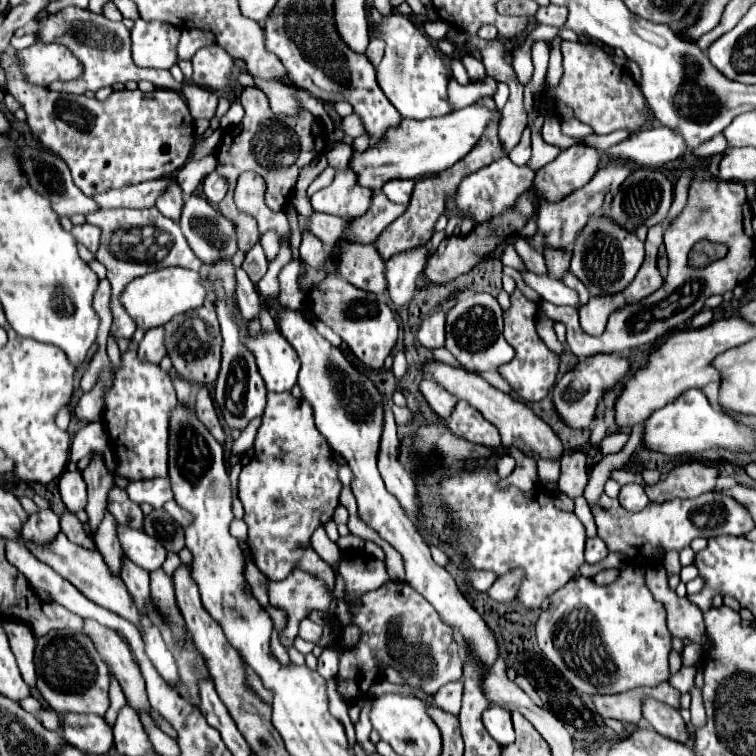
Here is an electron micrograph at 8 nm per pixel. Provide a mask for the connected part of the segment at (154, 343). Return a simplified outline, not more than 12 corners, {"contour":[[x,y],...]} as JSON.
{"contour":[[163,328],[145,332],[139,356],[159,364],[165,352]]}

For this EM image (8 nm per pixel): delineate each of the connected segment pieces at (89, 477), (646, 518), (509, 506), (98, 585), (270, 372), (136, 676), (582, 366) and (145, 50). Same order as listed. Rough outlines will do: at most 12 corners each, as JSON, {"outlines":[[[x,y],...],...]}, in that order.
{"outlines":[[[101,454],[81,470],[89,492],[89,526],[95,532],[107,510],[113,474]],[[719,492],[627,512],[609,496],[593,508],[609,552],[641,562],[657,546],[745,536],[743,504]],[[495,468],[441,484],[475,570],[521,566],[539,608],[583,560],[585,528]],[[61,532],[51,544],[19,538],[95,604],[133,622],[141,608],[99,550]],[[249,330],[241,342],[255,356],[269,392],[291,390],[299,360],[281,332]],[[85,620],[127,704],[149,712],[145,680],[125,640],[95,620]],[[597,354],[565,372],[553,408],[569,428],[589,428],[605,388],[629,370]],[[137,20],[133,60],[145,68],[179,62],[173,24]]]}

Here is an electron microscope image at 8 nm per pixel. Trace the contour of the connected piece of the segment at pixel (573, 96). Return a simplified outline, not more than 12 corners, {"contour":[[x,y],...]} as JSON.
{"contour":[[563,42],[549,100],[595,134],[637,132],[645,96],[597,44]]}

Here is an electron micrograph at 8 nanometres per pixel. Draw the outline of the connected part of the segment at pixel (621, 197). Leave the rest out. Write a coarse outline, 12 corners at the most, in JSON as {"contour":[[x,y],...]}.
{"contour":[[637,168],[621,184],[607,216],[635,232],[671,208],[671,182]]}

